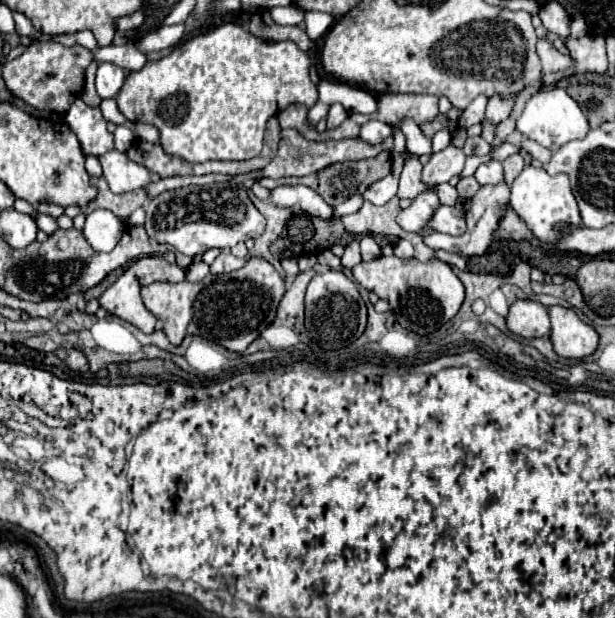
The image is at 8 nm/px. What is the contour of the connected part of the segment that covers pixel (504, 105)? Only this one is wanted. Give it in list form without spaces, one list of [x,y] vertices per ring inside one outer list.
[[[494,95],[494,97],[490,97],[488,107],[486,107],[486,121],[500,123],[500,121],[508,119],[508,115],[512,113],[514,101],[516,101],[516,95],[508,95],[508,97]]]

